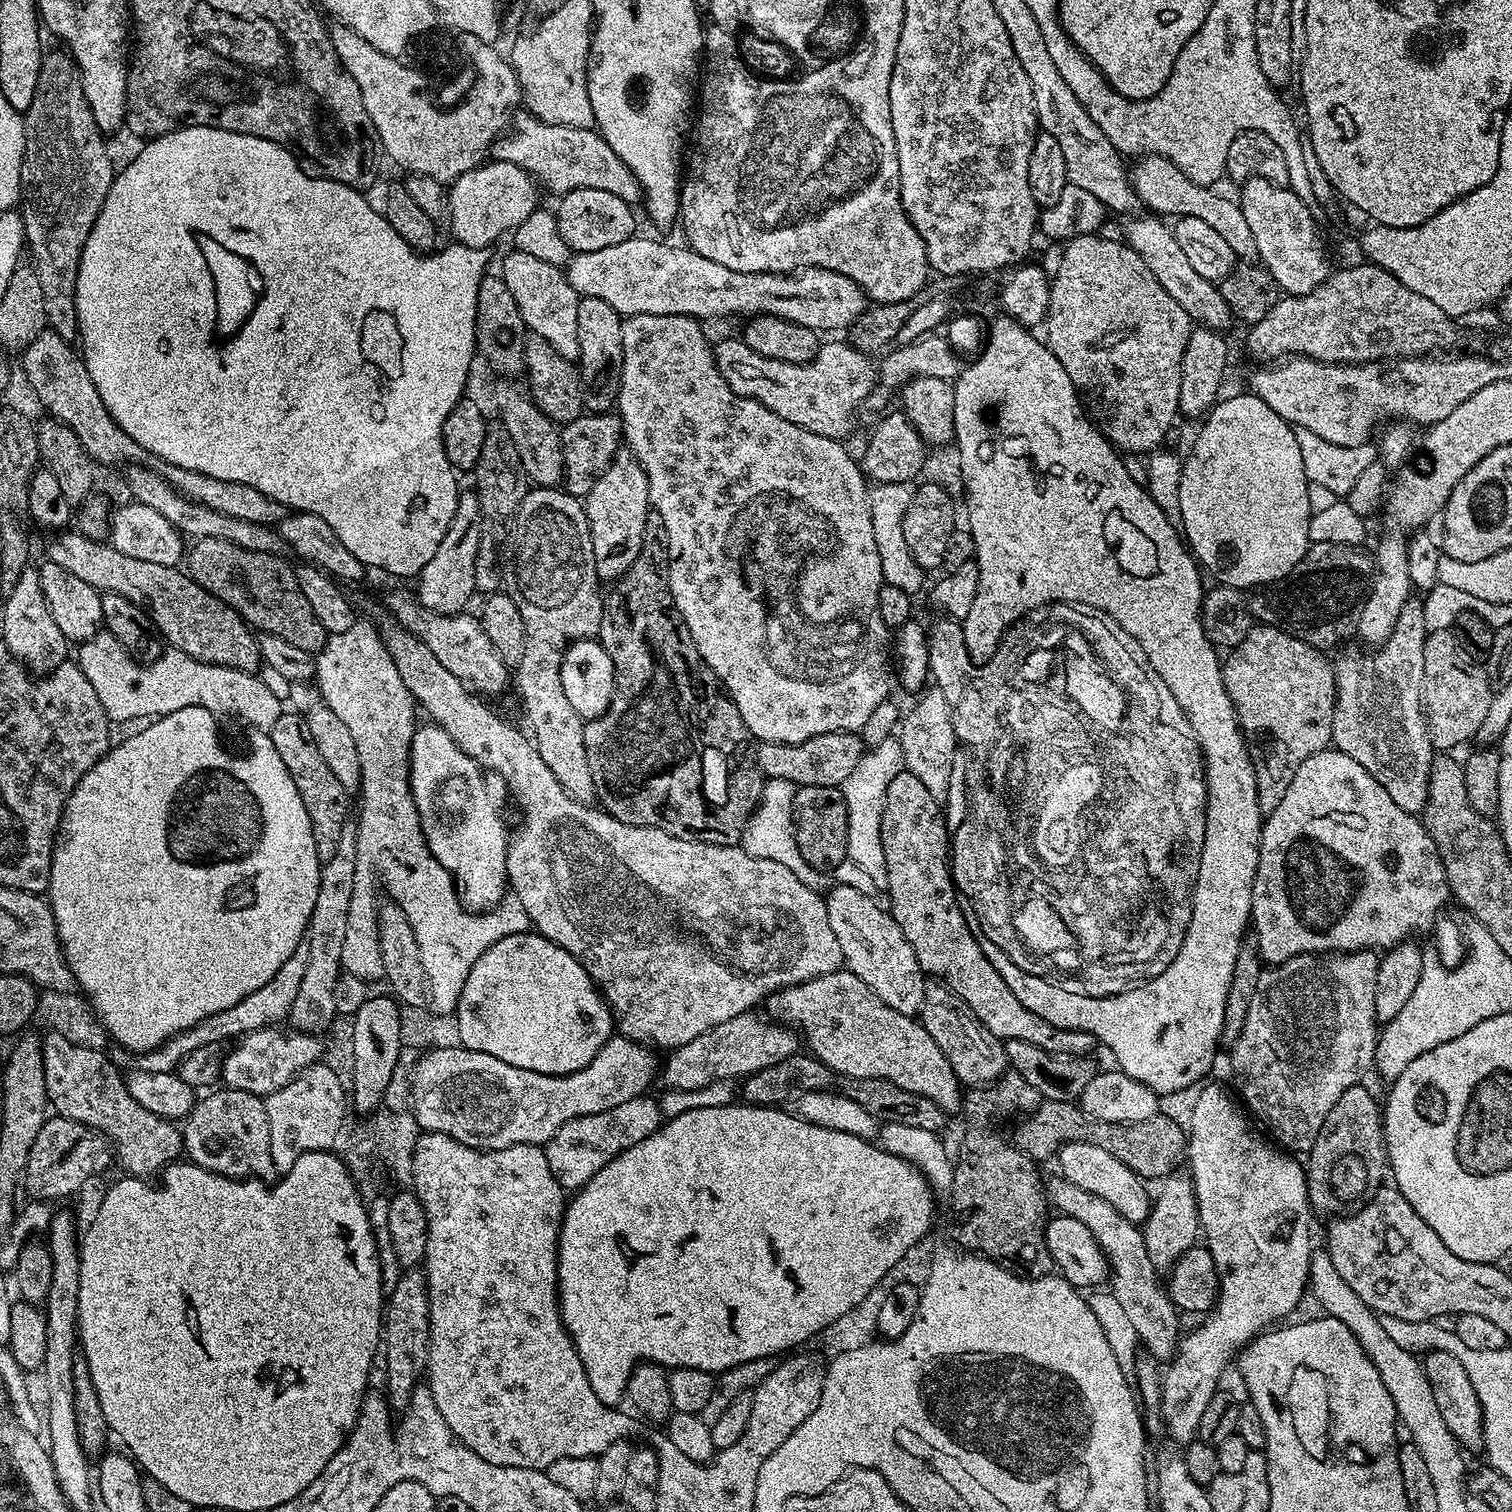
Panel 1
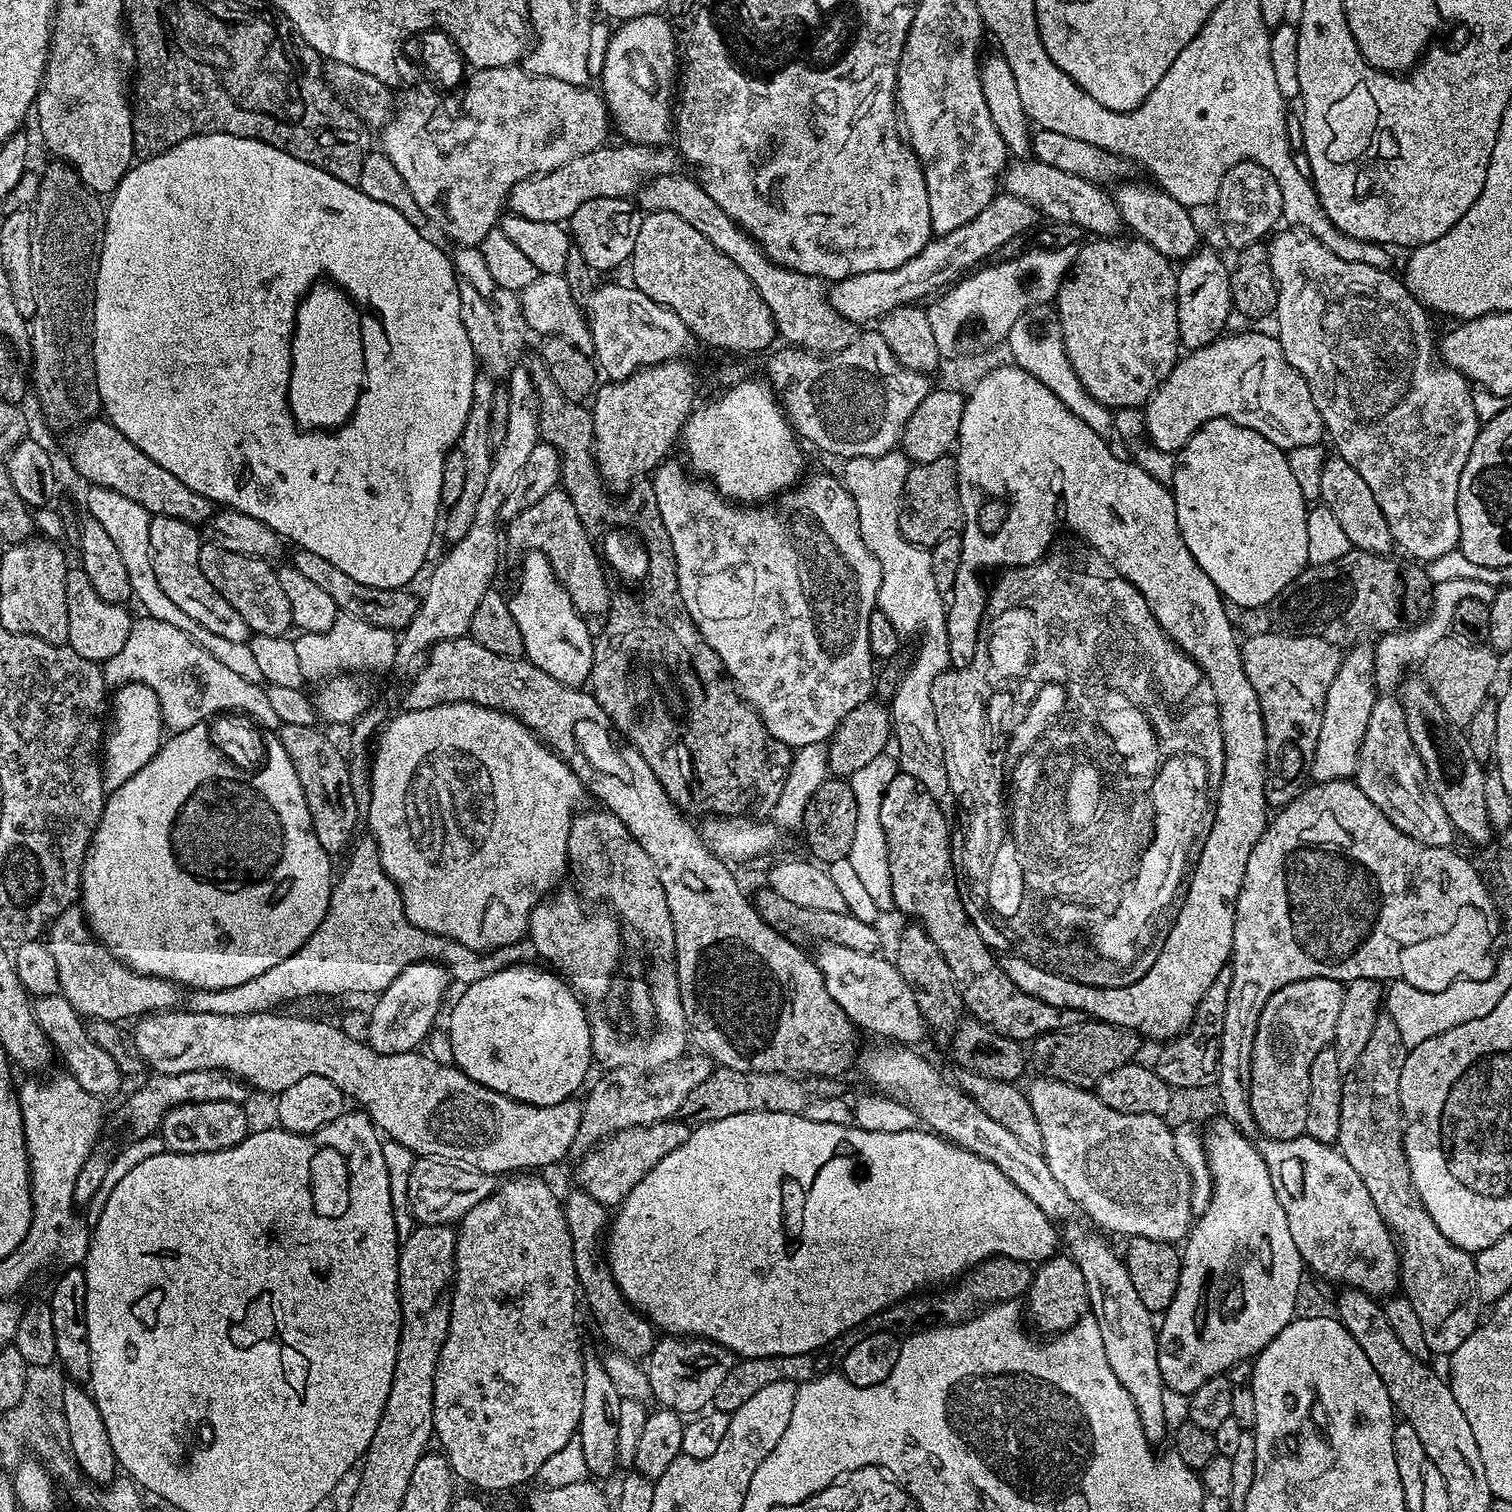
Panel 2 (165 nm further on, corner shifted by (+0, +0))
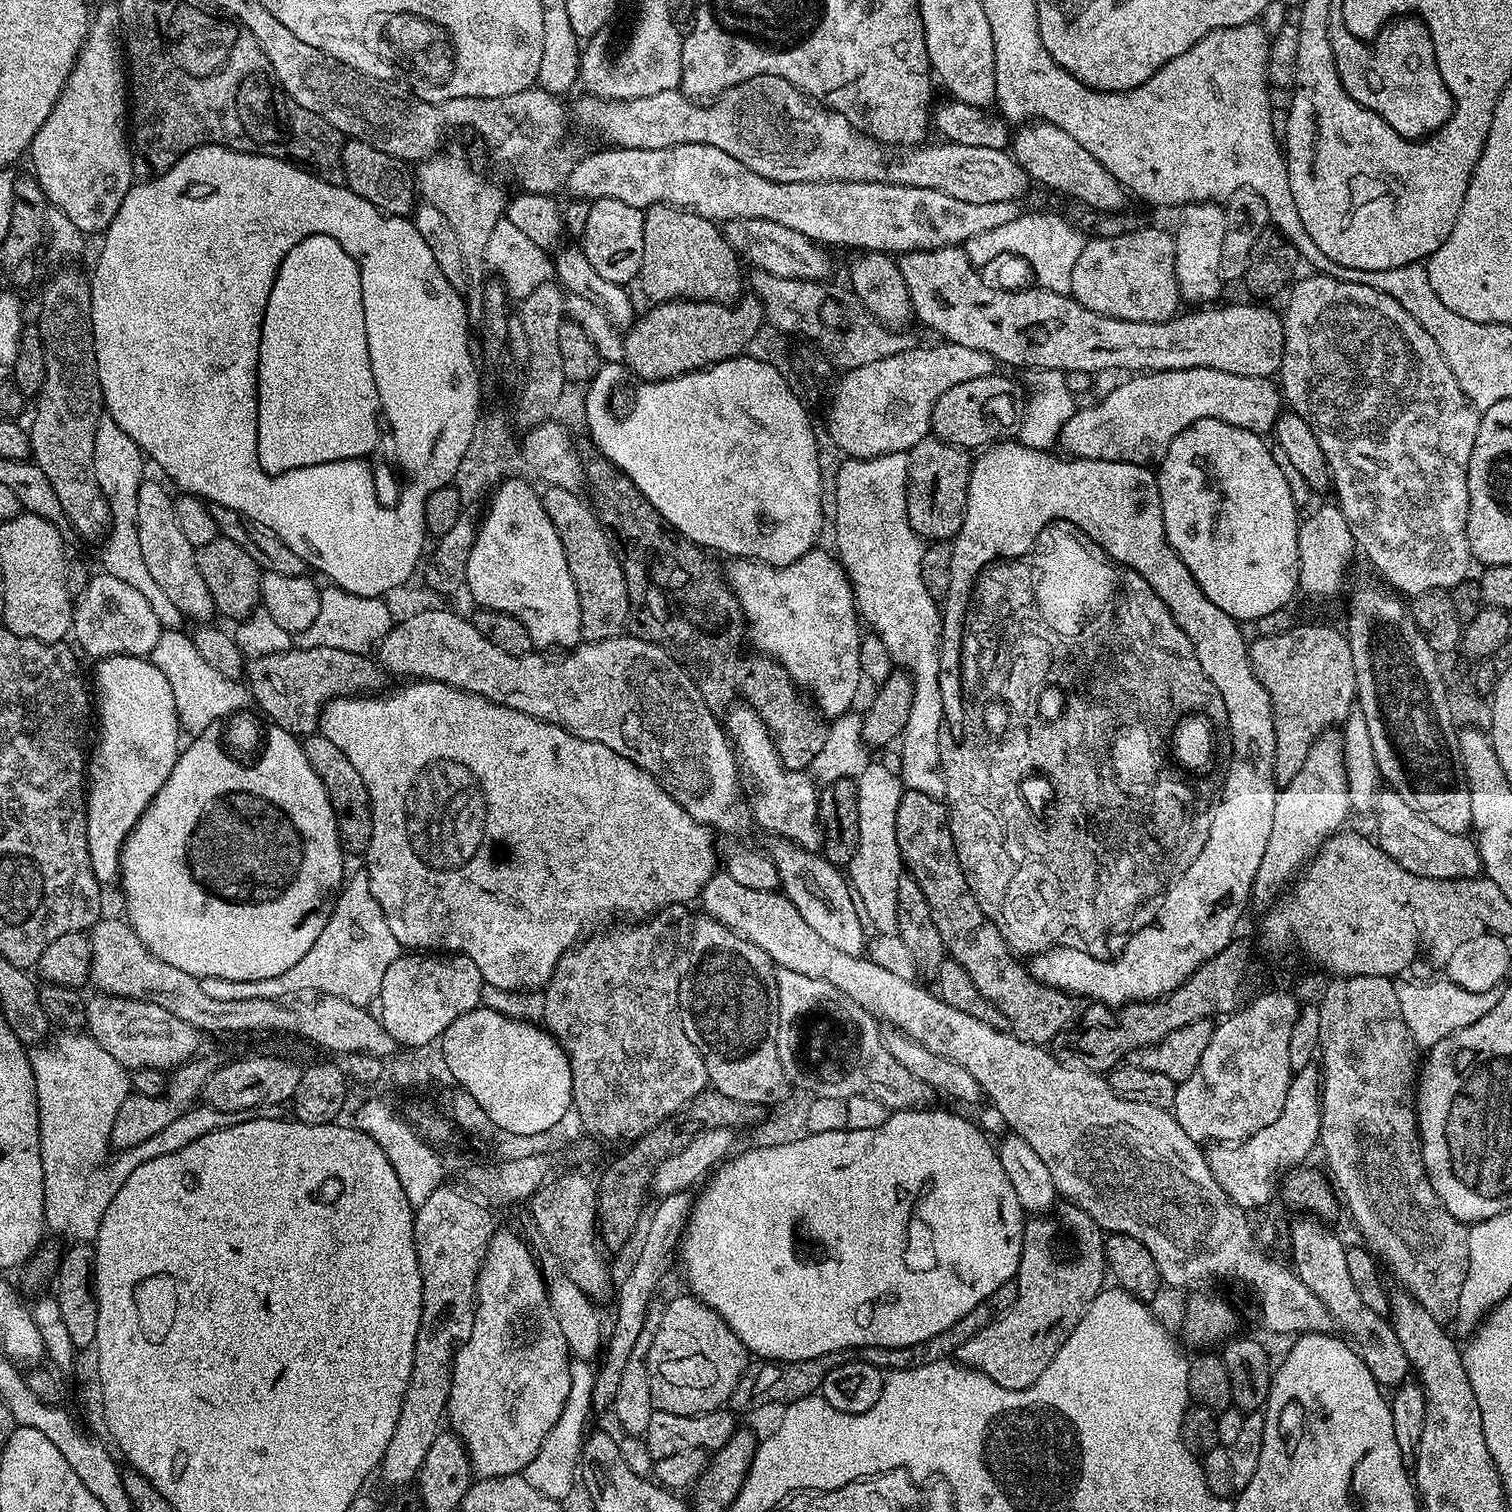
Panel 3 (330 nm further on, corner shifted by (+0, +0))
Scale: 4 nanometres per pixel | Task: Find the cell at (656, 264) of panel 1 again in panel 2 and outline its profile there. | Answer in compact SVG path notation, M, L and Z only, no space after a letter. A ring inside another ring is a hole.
M1007 194L997 195L990 206L986 206L986 210L978 214L978 218L966 222L966 226L952 230L950 234L929 240L923 250L910 258L910 262L902 262L902 266L894 270L870 270L870 274L854 274L845 280L835 281L830 288L834 310L838 310L842 318L857 326L871 325L868 324L871 320L872 323L878 322L898 306L916 304L923 296L931 297L947 289L953 282L971 273L981 262L992 258L987 256L994 255L1003 244L1010 243L1015 236L1034 227L1036 220L1038 221L1036 209L1025 200Z

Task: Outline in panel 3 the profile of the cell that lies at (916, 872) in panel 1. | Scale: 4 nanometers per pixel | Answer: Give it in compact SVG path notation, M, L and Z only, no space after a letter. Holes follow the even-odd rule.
M904 791L898 802L898 850L907 875L916 880L926 896L935 926L941 934L945 953L957 960L970 974L977 990L1010 1018L1012 1035L1022 1042L1051 1045L1052 1039L1077 1019L1077 997L1060 992L1035 980L998 932L997 926L983 916L970 892L955 854L948 809L930 794Z

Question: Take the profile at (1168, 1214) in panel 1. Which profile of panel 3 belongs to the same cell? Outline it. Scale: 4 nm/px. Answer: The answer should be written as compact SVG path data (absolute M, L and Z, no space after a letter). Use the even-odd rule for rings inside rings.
M1319 1071L1295 1073L1290 1082L1290 1090L1286 1090L1286 1106L1282 1106L1282 1114L1274 1118L1270 1126L1258 1130L1258 1134L1248 1136L1245 1140L1216 1142L1207 1149L1208 1165L1218 1186L1222 1186L1222 1190L1226 1190L1226 1194L1240 1208L1253 1210L1266 1207L1272 1195L1277 1195L1281 1173L1293 1166L1303 1165L1312 1147L1317 1147L1320 1139L1321 1083Z

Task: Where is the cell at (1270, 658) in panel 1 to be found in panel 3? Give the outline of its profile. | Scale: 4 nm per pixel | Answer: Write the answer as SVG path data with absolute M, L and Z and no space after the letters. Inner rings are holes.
M1297 623L1286 634L1259 636L1249 647L1248 657L1258 682L1270 694L1274 714L1274 778L1277 789L1285 788L1302 770L1302 762L1306 762L1316 739L1333 726L1343 725L1353 711L1357 703L1354 654L1350 654L1350 642L1341 629L1339 632L1328 624Z

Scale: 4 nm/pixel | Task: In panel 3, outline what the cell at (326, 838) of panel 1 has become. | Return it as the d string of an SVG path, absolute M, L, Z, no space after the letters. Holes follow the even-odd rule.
M323 734L303 737L304 753L310 758L310 766L314 766L314 774L322 778L322 786L326 786L332 808L336 812L336 825L340 831L340 846L349 857L363 857L370 846L370 830L372 829L372 807L366 790L366 782L362 782L362 774L354 770L350 758L330 742Z

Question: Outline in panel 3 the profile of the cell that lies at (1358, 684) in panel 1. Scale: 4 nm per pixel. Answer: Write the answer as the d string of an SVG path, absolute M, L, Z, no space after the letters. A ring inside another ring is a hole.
M1381 790L1376 793L1374 805L1376 828L1380 831L1378 843L1387 856L1394 858L1410 874L1435 880L1470 880L1481 875L1480 850L1471 835L1455 836L1434 826L1422 814L1410 810L1396 792Z

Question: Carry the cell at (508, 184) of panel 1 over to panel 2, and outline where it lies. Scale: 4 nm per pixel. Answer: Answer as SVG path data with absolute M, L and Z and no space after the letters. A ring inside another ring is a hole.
M627 142L621 145L621 148L599 148L582 158L574 158L574 162L566 162L566 166L558 166L558 170L519 180L512 187L510 212L535 222L563 225L571 221L574 210L578 210L582 202L594 202L594 198L611 196L628 198L652 177L670 176L677 171L678 152L675 147L648 147Z

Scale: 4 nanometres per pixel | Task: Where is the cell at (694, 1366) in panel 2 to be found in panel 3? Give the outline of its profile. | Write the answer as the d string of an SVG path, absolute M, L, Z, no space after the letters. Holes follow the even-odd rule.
M676 1296L668 1305L663 1305L654 1342L650 1342L648 1377L653 1409L683 1416L697 1416L723 1409L731 1401L734 1386L738 1386L749 1363L748 1349L713 1308L703 1304L698 1296Z

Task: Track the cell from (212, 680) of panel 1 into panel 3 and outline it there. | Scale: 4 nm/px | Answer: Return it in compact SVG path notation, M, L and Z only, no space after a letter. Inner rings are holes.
M184 630L161 631L158 644L154 646L150 657L154 666L166 674L170 682L170 691L174 693L174 706L180 719L181 729L188 734L198 734L211 728L215 720L223 720L243 709L249 703L250 693L239 680L228 680L214 670L202 654L195 648L193 637ZM179 680L188 680L179 684Z

